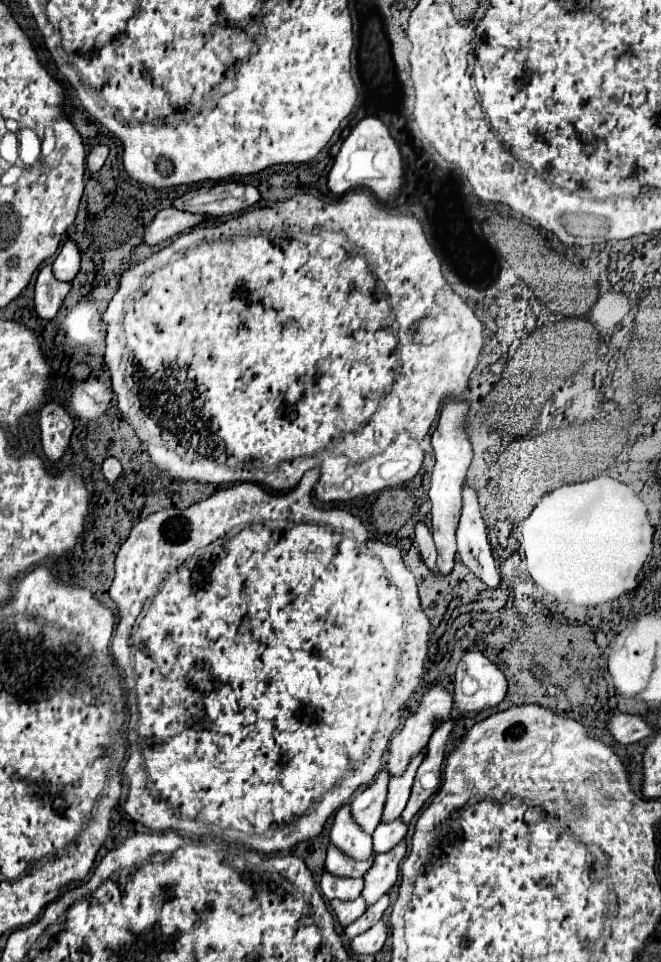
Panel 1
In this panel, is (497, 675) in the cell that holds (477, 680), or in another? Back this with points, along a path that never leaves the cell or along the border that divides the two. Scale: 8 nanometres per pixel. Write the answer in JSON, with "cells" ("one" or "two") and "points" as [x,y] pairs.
{"cells":"one","points":[[487,675]]}

